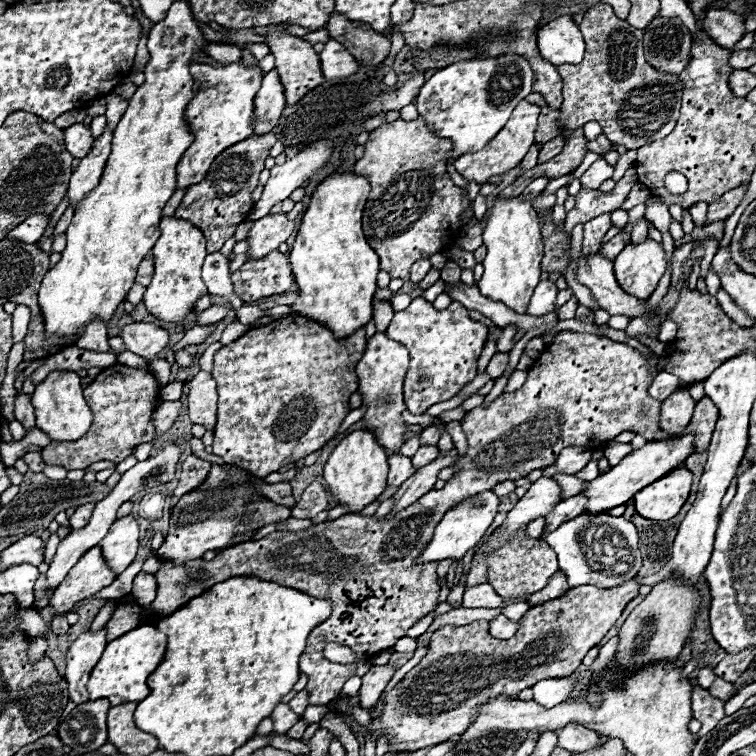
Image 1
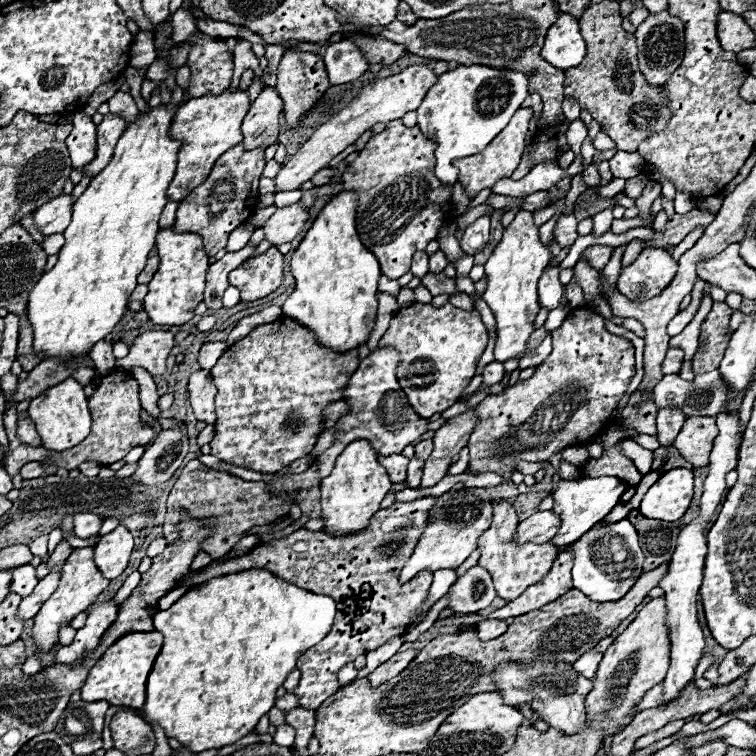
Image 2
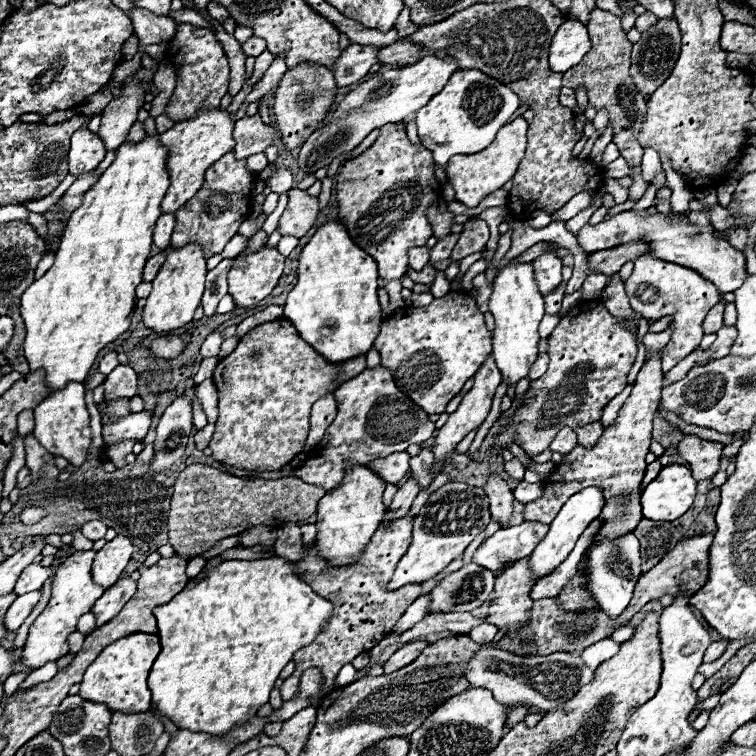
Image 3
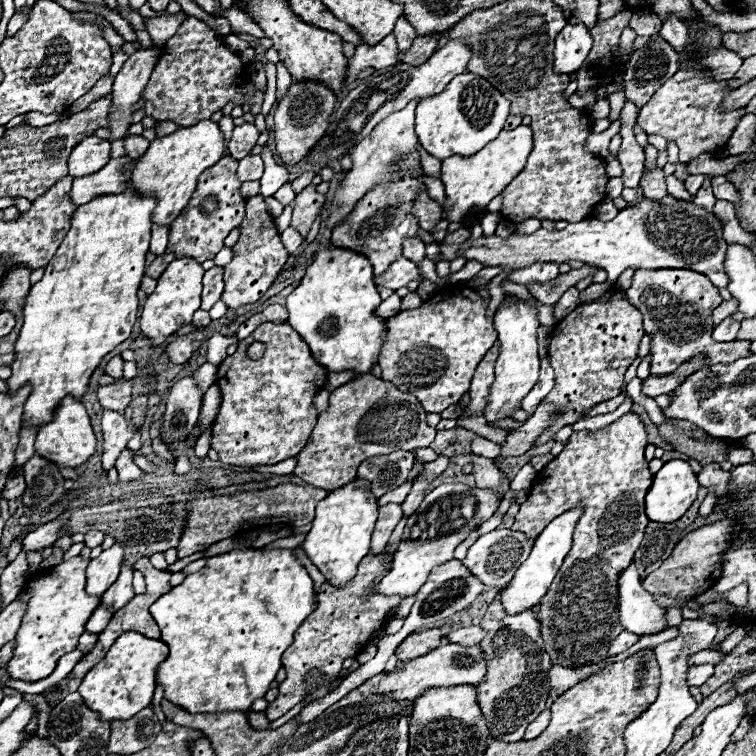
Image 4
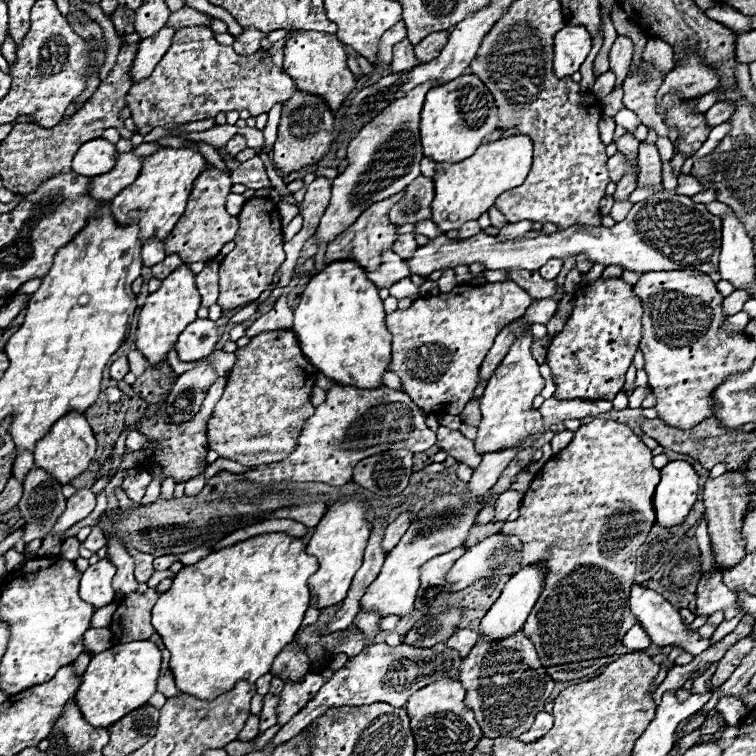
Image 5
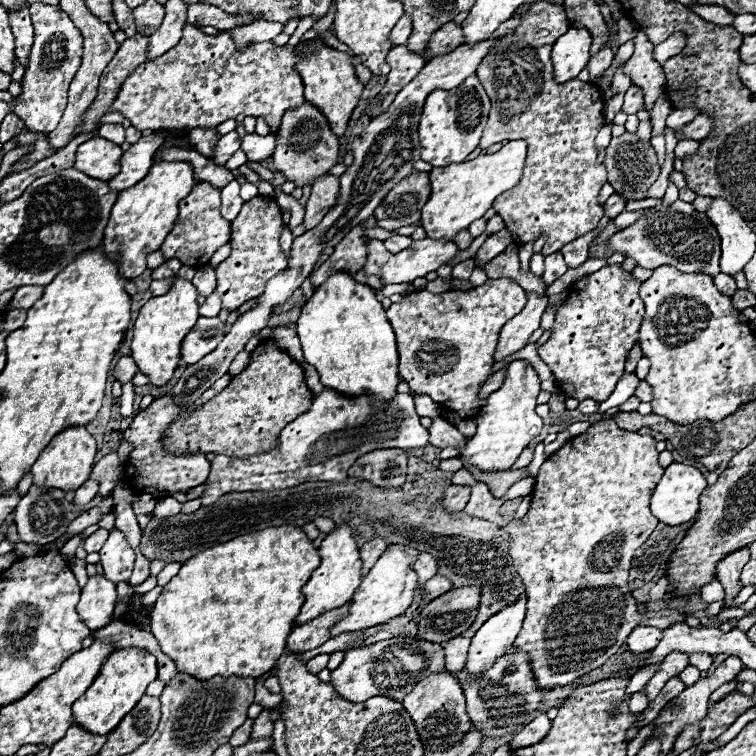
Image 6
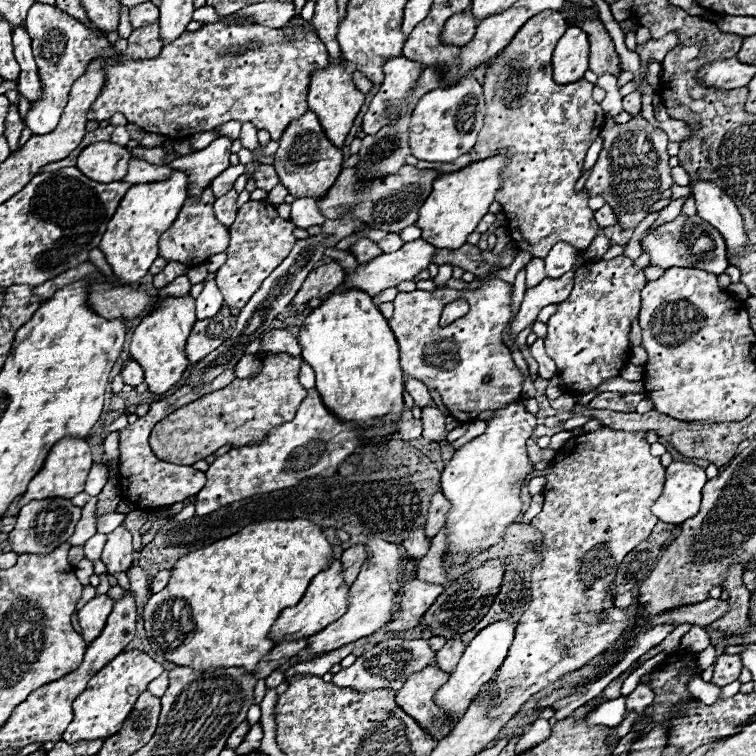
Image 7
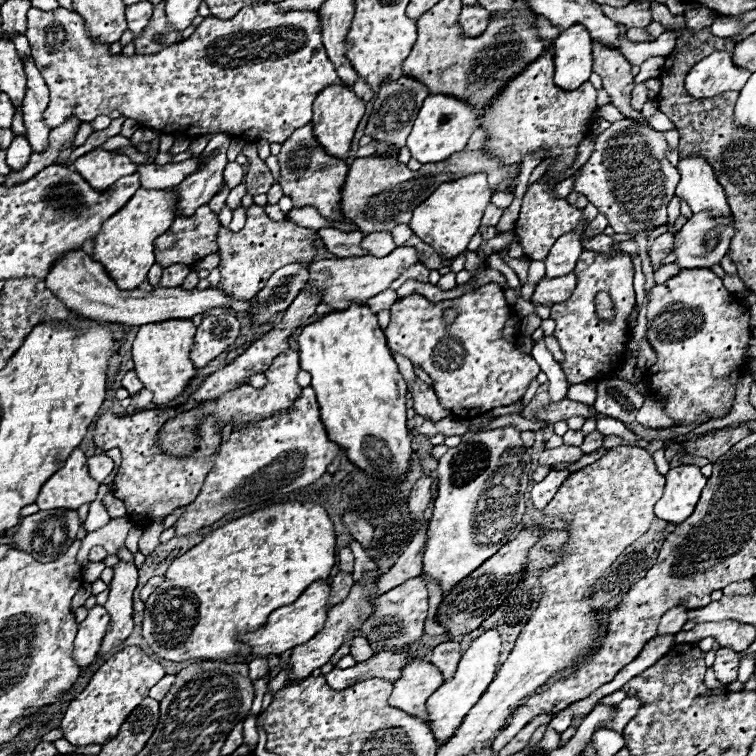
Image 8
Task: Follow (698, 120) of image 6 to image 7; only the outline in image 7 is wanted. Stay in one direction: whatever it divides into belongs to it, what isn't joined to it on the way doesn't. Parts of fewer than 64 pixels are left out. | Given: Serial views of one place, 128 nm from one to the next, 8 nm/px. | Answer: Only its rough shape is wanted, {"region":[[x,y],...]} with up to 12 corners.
{"region":[[674,118],[660,122],[670,142],[692,138],[694,130]]}

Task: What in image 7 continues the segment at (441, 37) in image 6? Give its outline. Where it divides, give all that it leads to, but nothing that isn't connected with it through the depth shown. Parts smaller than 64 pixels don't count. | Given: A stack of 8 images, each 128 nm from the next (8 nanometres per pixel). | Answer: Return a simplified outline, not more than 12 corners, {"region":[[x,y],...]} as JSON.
{"region":[[470,12],[446,20],[442,42],[464,46],[476,32]]}

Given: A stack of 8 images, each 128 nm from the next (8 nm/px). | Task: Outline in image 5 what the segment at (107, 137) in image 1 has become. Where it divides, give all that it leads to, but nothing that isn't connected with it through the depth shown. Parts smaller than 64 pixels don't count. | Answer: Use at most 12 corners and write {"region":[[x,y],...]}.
{"region":[[164,26],[140,40],[130,68],[134,84],[148,78],[166,54],[174,30]]}

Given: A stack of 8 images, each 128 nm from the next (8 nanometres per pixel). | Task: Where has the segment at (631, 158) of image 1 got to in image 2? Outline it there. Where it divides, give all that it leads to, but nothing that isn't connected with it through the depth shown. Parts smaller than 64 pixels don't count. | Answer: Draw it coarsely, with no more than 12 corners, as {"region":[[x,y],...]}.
{"region":[[614,178],[610,184],[600,187],[606,199],[624,190],[624,179]]}

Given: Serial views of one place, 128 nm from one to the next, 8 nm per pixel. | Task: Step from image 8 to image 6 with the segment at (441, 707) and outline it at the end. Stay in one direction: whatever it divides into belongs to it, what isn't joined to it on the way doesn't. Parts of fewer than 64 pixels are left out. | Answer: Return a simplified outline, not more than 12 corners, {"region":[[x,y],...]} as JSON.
{"region":[[526,594],[492,614],[472,638],[474,676],[508,652],[520,632]]}

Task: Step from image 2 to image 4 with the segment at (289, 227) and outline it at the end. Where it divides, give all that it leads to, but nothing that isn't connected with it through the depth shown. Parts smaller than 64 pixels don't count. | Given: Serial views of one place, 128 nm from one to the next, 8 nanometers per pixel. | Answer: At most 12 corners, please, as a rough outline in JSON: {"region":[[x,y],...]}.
{"region":[[314,184],[294,198],[290,226],[302,236],[310,232],[324,196]]}

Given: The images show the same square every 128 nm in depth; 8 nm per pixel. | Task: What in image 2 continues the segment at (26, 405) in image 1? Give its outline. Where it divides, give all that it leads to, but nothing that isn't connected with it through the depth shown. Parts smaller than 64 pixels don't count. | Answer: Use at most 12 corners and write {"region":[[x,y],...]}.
{"region":[[30,416],[18,418],[20,442],[40,446]]}

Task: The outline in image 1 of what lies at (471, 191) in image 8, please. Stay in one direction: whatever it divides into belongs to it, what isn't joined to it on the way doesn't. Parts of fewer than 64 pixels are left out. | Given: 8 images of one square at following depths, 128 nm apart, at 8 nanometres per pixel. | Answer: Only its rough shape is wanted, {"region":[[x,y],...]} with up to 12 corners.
{"region":[[520,102],[478,152],[454,160],[478,184],[522,162],[540,106]]}

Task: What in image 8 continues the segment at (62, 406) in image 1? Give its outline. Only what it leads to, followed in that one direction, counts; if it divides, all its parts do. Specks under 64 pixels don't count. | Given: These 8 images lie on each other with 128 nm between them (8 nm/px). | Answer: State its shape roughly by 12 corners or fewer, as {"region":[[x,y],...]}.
{"region":[[76,448],[44,482],[40,510],[78,510],[96,498]]}

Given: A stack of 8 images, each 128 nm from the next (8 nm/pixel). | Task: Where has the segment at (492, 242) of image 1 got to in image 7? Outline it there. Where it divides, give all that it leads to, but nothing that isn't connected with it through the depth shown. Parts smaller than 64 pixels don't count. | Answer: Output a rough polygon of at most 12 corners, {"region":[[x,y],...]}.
{"region":[[518,398],[442,470],[448,558],[496,544],[534,466]]}

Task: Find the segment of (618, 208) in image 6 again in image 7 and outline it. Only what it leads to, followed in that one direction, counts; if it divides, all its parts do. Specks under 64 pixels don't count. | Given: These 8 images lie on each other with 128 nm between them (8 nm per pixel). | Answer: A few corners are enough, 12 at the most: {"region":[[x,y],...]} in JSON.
{"region":[[608,204],[596,210],[602,228],[616,224],[616,214]]}

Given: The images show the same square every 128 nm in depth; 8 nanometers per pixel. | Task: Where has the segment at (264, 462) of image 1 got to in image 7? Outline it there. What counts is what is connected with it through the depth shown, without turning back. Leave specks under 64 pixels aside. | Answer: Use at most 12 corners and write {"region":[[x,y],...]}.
{"region":[[262,358],[158,422],[154,454],[194,464],[262,442],[306,398],[302,358]]}

